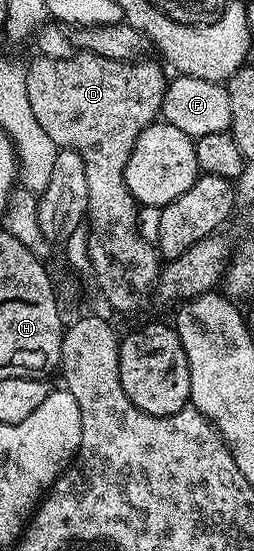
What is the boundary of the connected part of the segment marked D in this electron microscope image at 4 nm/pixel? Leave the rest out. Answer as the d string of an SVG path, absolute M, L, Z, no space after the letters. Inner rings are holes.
M74 52L67 59L35 58L25 70L27 100L31 100L31 112L35 112L35 120L39 120L43 132L51 136L55 145L63 150L79 152L79 156L83 156L83 166L87 168L87 231L91 274L97 277L101 285L99 294L107 298L114 312L118 315L133 314L154 293L159 273L159 251L138 230L139 207L125 183L125 169L131 148L135 148L135 140L139 140L139 132L158 121L167 74L155 63L146 60L120 62L107 56L84 52Z

